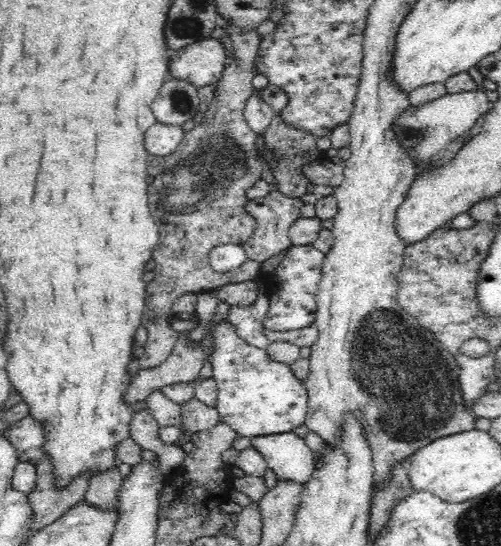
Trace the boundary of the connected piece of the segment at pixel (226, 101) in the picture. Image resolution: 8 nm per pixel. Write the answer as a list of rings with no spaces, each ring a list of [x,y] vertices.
[[[230,24],[225,32],[232,40],[233,55],[228,57],[222,77],[217,81],[215,95],[204,114],[203,120],[190,131],[185,132],[180,145],[167,156],[164,156],[164,169],[148,184],[149,208],[159,226],[159,241],[152,252],[154,259],[154,278],[146,286],[145,306],[140,325],[147,329],[145,351],[139,357],[142,369],[158,367],[172,353],[179,338],[179,331],[171,325],[173,303],[186,293],[200,294],[208,289],[215,289],[229,283],[242,283],[261,278],[261,263],[246,260],[239,268],[225,271],[214,271],[210,266],[210,251],[218,245],[243,245],[254,233],[256,222],[245,211],[249,199],[247,189],[260,178],[266,176],[264,165],[260,162],[256,149],[256,134],[247,124],[245,106],[254,94],[252,79],[256,77],[255,61],[261,43],[260,35],[254,27],[252,30],[239,30]]]

